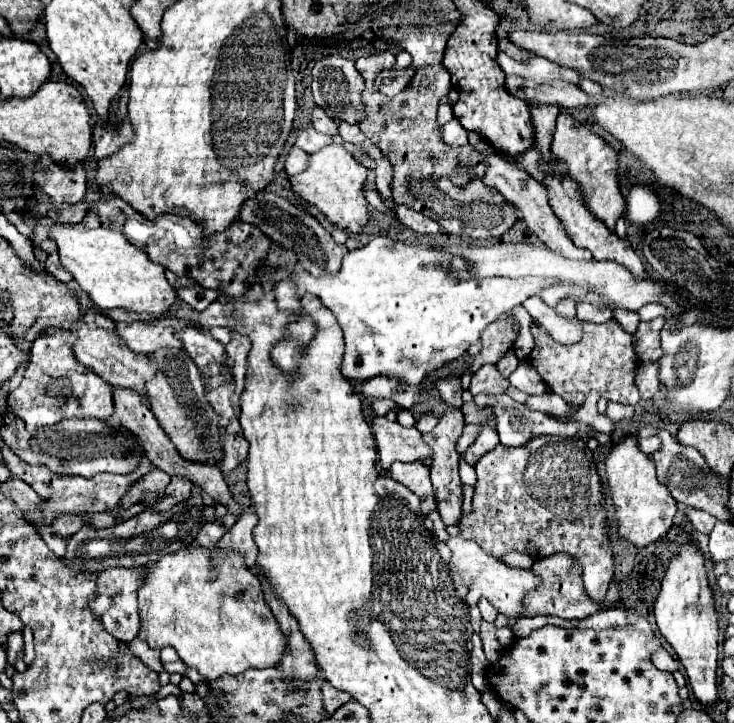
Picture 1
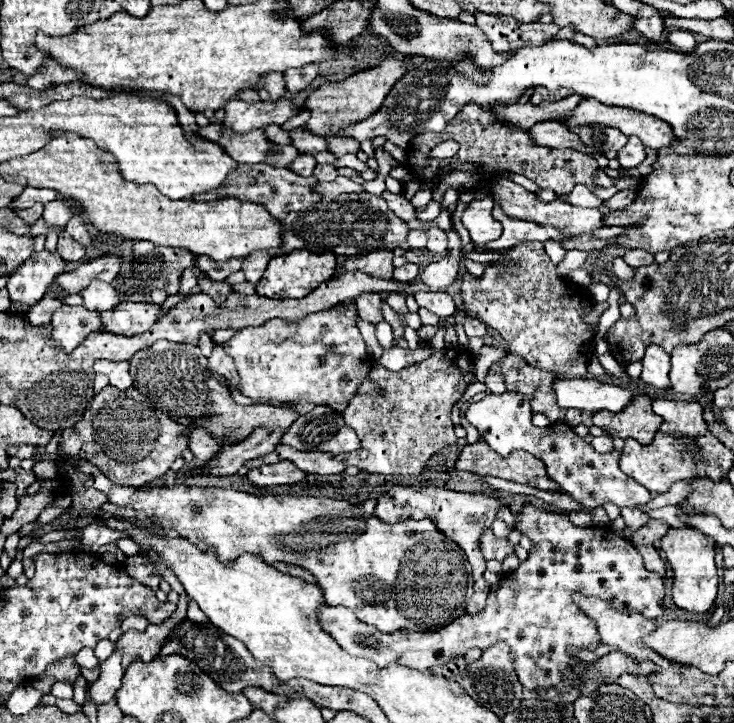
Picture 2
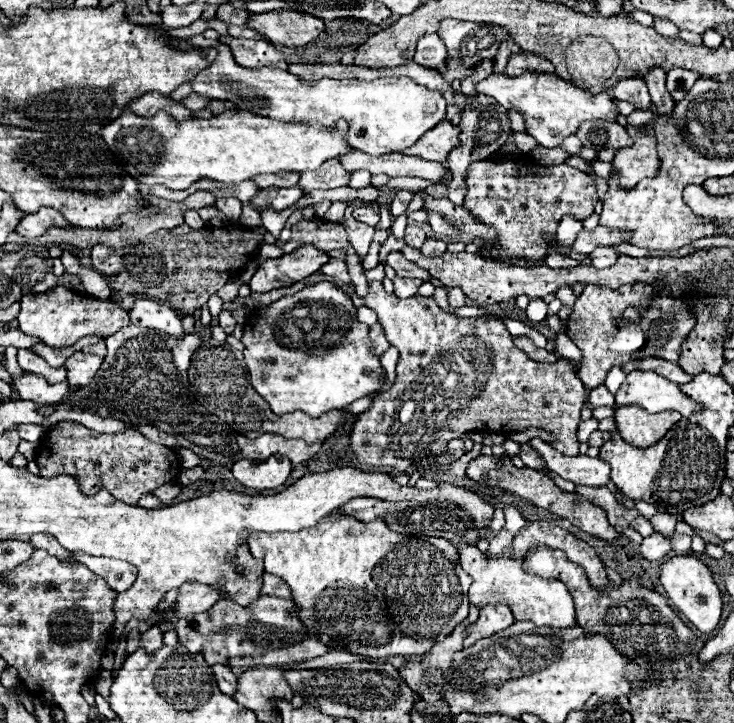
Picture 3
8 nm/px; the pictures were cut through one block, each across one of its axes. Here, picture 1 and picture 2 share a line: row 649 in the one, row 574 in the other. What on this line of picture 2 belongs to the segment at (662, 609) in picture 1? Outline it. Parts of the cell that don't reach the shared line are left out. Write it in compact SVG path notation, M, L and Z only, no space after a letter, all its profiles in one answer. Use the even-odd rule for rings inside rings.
M670 528L668 534L662 538L660 550L664 552L672 572L674 572L674 584L672 584L672 598L674 604L682 610L704 614L712 608L716 594L718 594L718 574L714 564L714 540L698 532L696 528Z

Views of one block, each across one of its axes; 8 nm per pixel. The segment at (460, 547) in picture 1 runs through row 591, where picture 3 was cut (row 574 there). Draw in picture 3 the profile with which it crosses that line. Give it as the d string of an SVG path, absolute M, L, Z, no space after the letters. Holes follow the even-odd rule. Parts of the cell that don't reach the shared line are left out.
M466 542L458 544L458 556L460 556L460 566L474 580L468 592L468 600L472 606L486 608L490 604L506 604L512 608L516 620L530 620L536 626L568 628L572 626L572 622L576 622L572 596L560 580L538 578L528 574L522 568L522 560L486 558L484 552L480 552L476 546L468 546Z

